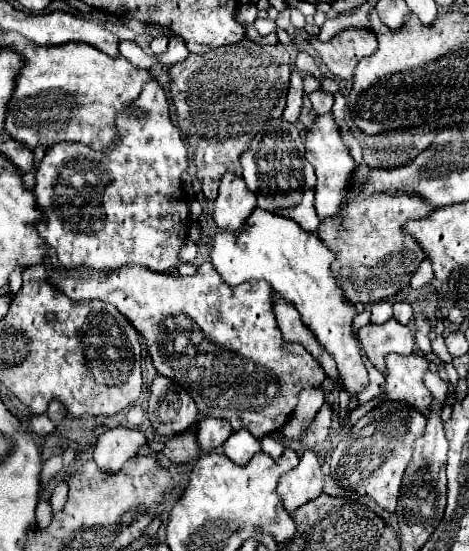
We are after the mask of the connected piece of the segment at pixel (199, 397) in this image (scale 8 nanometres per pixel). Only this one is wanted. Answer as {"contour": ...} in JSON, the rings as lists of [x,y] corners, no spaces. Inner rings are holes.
{"contour":[[[203,263],[191,277],[171,277],[169,273],[127,265],[115,269],[115,273],[55,269],[49,271],[49,281],[71,299],[101,299],[115,305],[145,337],[159,375],[183,385],[183,389],[191,393],[201,415],[223,417],[233,425],[233,431],[243,427],[257,439],[279,431],[297,407],[299,391],[321,387],[325,381],[325,373],[317,361],[301,345],[283,339],[273,313],[273,291],[267,281],[249,281],[231,289],[211,263]]]}

